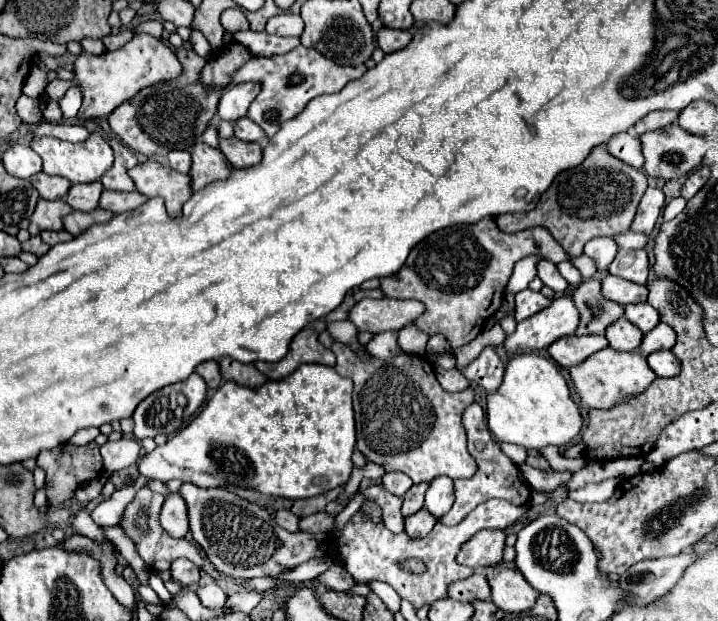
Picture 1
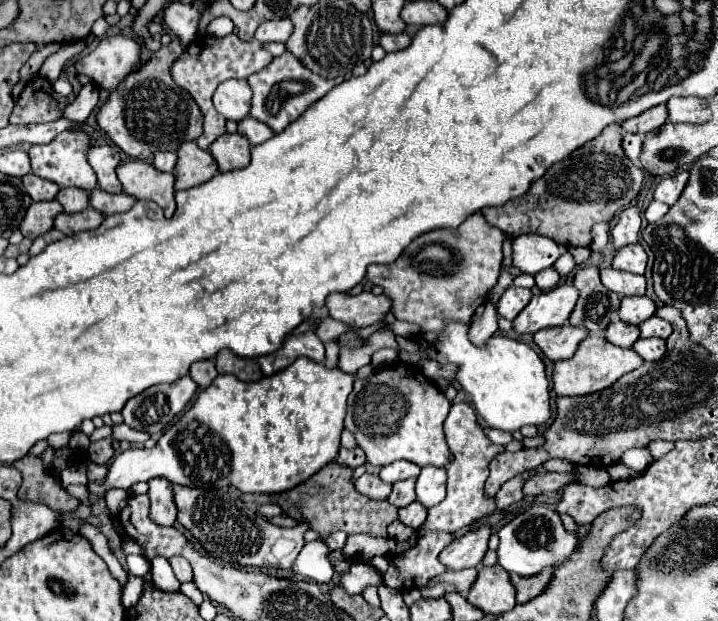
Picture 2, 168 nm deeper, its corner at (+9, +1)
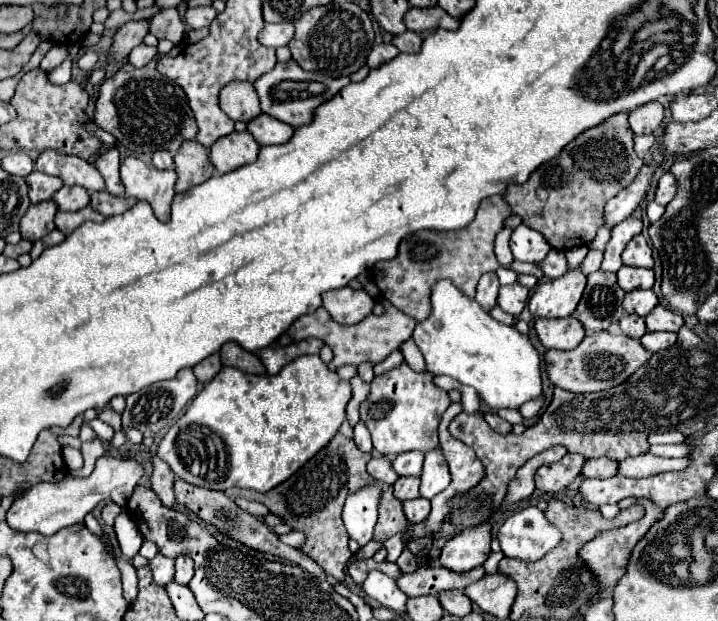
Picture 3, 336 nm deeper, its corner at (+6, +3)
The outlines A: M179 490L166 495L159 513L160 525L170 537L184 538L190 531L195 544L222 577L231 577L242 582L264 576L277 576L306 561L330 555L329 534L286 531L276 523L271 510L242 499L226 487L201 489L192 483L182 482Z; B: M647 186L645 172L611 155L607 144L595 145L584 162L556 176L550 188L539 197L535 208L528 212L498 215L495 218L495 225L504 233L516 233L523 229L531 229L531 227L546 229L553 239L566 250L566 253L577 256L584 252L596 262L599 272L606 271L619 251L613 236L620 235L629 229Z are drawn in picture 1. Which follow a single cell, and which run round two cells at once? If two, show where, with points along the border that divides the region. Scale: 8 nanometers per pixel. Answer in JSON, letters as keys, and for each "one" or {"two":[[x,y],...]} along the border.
{"A":{"two":[[177,493],[185,503],[189,530]]},"B":{"two":[[612,236],[594,236],[583,247],[583,251]]}}

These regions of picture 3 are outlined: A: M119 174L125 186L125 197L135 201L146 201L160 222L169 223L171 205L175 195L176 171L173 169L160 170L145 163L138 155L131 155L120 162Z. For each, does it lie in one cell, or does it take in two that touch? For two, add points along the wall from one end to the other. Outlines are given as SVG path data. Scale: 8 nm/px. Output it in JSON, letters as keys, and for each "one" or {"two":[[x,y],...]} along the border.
{"A":"one"}

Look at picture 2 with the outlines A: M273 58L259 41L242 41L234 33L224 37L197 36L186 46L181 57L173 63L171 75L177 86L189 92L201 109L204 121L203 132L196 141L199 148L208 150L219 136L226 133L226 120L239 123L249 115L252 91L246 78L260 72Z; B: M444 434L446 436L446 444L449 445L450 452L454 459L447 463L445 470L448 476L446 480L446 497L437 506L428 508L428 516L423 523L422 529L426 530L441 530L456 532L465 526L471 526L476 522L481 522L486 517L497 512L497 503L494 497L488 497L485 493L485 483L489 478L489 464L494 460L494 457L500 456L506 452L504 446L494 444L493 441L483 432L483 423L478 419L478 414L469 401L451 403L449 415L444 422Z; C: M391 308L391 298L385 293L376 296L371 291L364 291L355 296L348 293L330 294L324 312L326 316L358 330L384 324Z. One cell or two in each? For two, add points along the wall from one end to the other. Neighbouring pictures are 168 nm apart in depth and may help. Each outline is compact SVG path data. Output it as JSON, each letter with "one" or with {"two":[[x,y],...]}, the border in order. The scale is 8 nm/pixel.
{"A":{"two":[[245,79],[225,79],[212,94],[213,108],[226,119]]},"B":"one","C":"one"}

